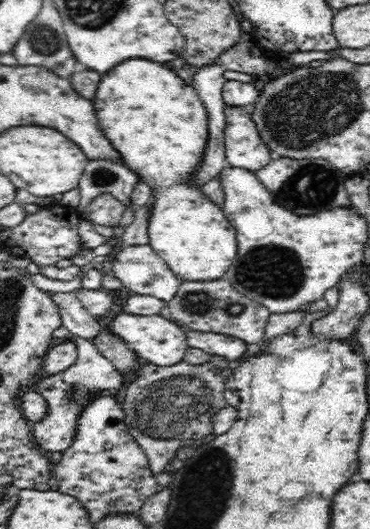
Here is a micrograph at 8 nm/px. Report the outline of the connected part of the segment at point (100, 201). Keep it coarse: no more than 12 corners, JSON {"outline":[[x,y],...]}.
{"outline":[[112,194],[91,199],[85,210],[90,223],[114,227],[126,206]]}

